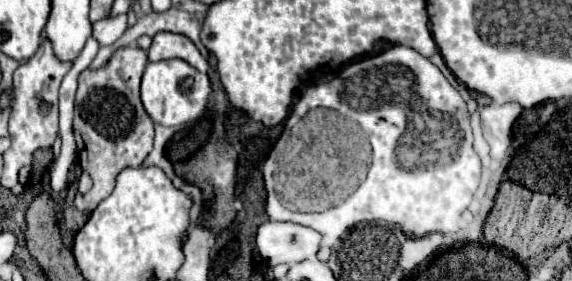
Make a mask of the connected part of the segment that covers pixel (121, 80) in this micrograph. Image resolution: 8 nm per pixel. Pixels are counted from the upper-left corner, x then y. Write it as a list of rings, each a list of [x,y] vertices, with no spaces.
[[[123,47],[113,53],[105,67],[79,75],[73,133],[79,165],[93,177],[93,189],[75,197],[75,207],[79,211],[93,211],[115,189],[117,175],[123,169],[141,167],[151,151],[155,129],[139,95],[145,65],[147,53],[143,49]]]

